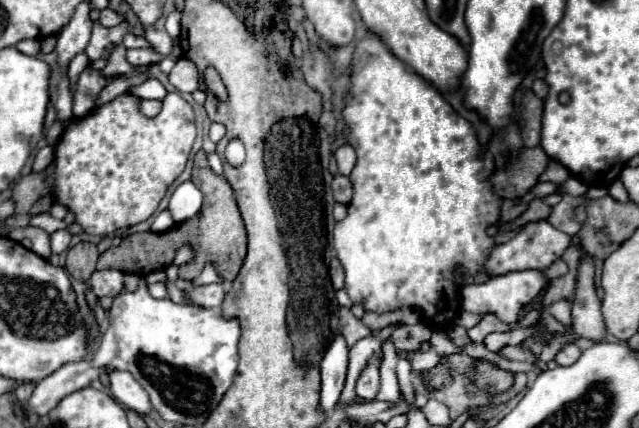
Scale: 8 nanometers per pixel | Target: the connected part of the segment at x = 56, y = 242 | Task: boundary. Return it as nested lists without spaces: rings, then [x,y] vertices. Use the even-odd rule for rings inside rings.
[[[59,229],[51,235],[51,251],[53,253],[65,251],[69,247],[69,243],[71,243],[71,233],[67,229]]]

